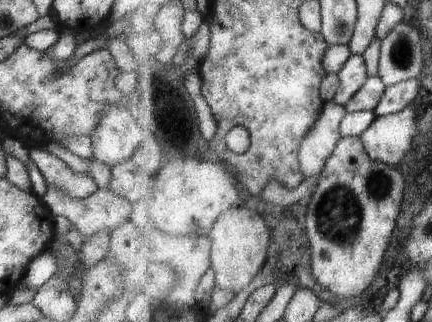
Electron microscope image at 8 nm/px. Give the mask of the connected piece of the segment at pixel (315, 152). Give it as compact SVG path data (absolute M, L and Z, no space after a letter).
M328 100L315 128L301 144L301 170L305 180L311 180L315 188L318 187L317 182L320 182L319 177L327 166L327 160L335 154L337 145L344 137L341 128L347 113L345 106Z

